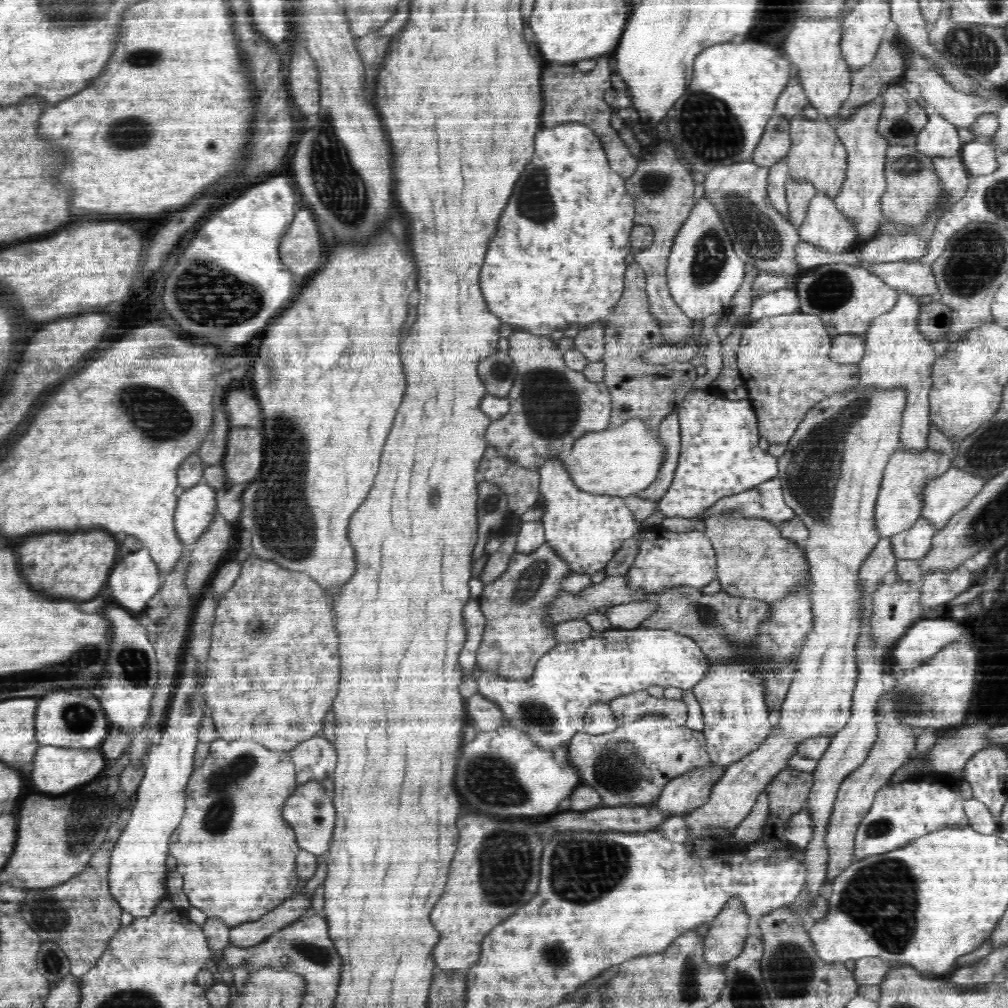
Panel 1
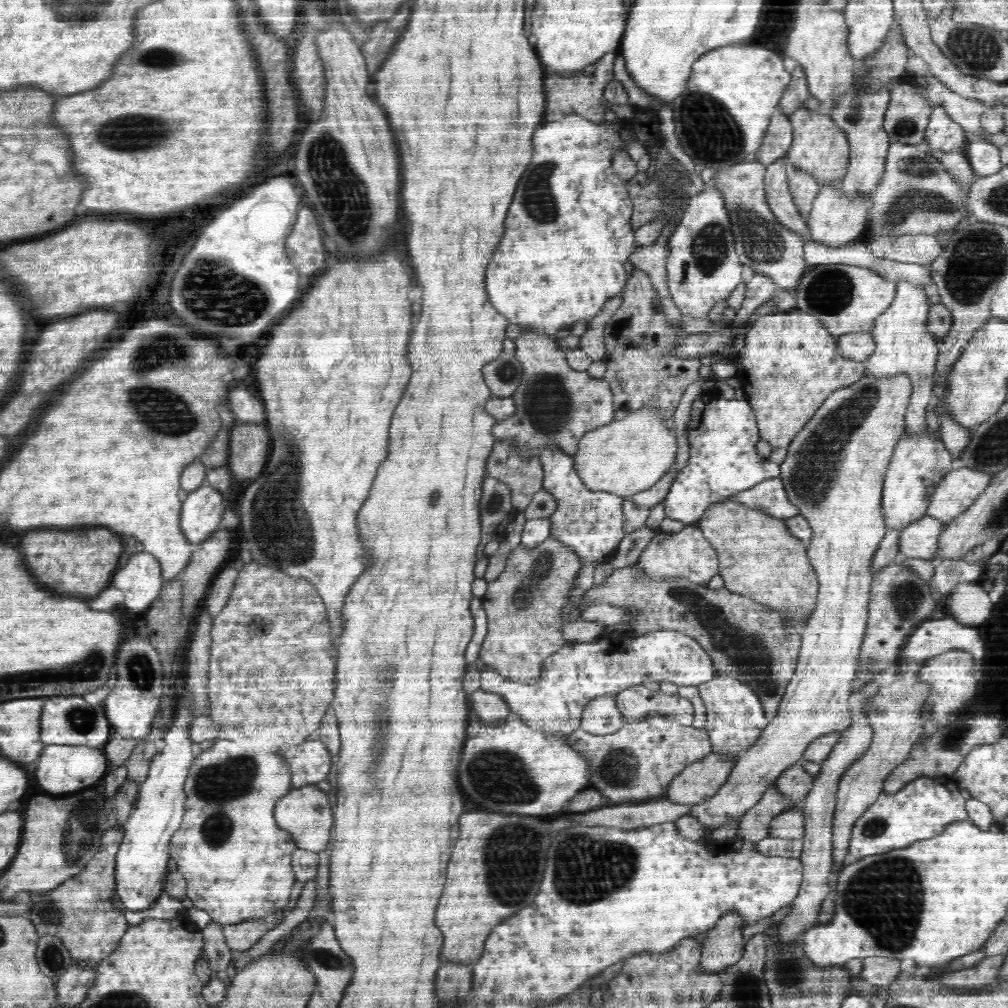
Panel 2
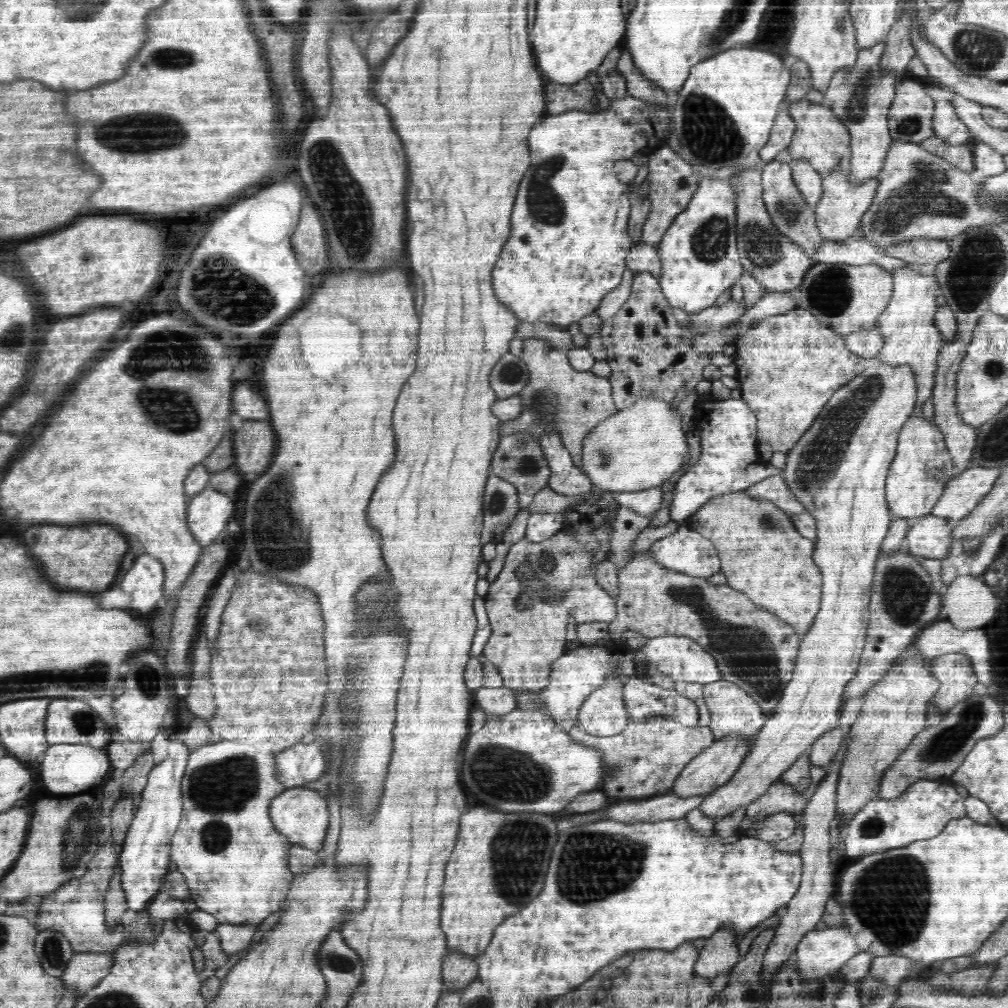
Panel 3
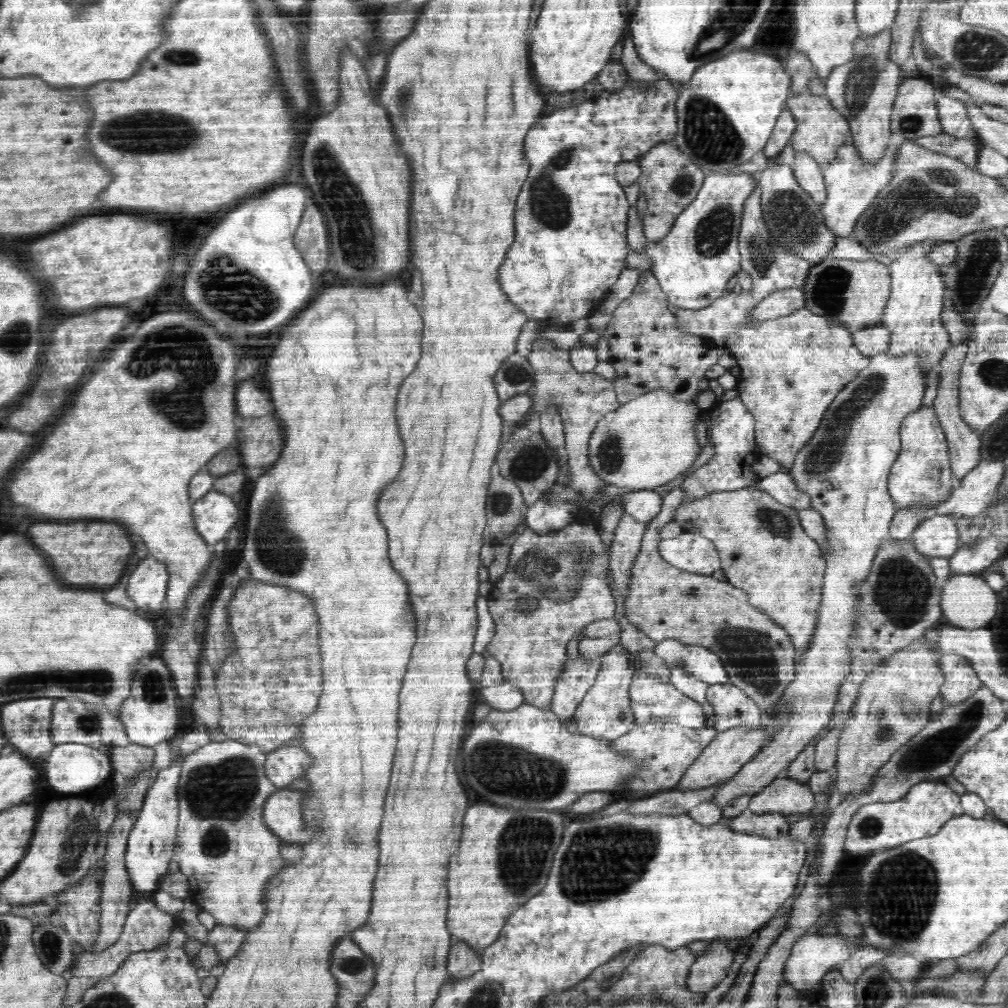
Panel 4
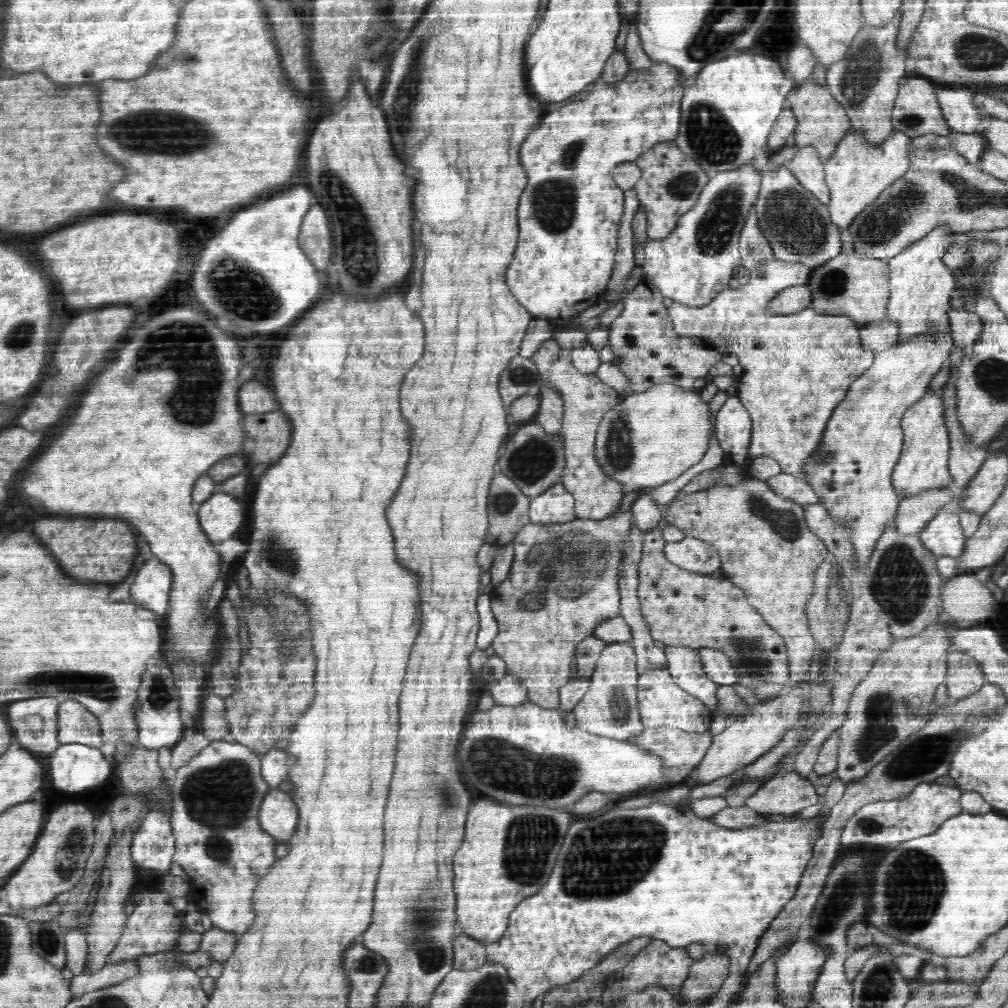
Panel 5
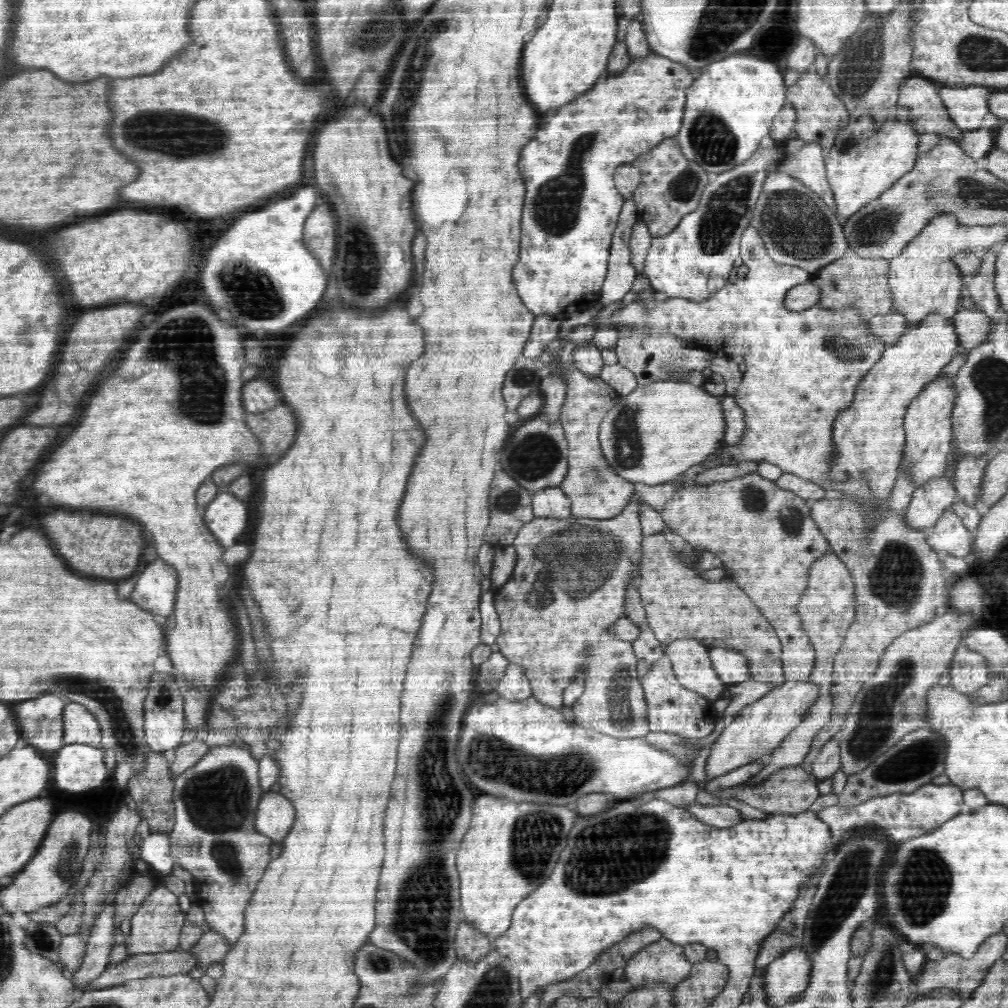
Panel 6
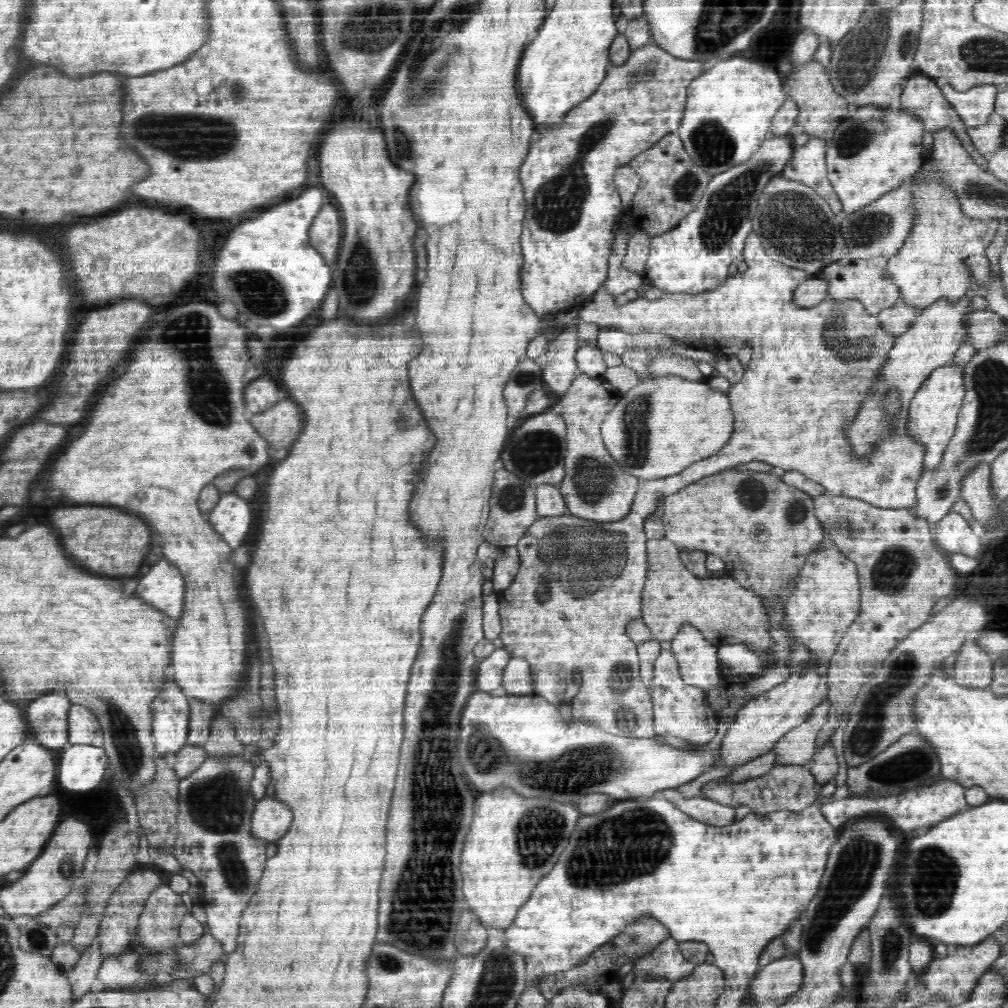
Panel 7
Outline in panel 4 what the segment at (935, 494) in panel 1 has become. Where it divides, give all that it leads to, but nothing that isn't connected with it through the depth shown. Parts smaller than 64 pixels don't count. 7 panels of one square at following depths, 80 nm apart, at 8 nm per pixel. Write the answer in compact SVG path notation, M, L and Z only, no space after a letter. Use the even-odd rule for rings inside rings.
M980 461L962 480L960 486L946 496L946 500L933 508L935 514L950 514L955 518L972 517L981 518L984 512L991 507L991 502L997 497L997 490L1006 467L1001 462Z

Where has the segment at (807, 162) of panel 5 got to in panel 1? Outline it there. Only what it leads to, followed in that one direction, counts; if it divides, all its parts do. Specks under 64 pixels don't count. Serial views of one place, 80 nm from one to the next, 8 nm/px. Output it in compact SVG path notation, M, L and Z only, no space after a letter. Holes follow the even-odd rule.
M788 178L786 202L788 203L790 222L798 228L807 215L810 201L816 196L816 186L811 181Z

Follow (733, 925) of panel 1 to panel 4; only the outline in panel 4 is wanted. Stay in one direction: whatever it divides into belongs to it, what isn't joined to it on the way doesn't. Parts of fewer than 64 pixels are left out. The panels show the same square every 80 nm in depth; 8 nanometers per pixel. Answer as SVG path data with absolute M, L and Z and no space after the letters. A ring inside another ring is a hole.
M726 939L711 940L708 948L695 958L686 980L686 987L693 995L705 995L728 974L735 952L725 942Z

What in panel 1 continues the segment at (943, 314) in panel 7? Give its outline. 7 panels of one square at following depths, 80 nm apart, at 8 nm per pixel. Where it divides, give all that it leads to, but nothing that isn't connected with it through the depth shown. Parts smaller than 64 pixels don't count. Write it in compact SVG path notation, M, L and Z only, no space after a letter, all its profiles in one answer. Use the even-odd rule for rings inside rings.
M856 386L846 393L834 393L806 412L807 417L795 430L786 444L786 452L777 458L778 478L782 481L784 500L794 509L808 528L808 538L802 545L809 563L812 603L812 629L805 634L804 644L796 660L796 672L789 685L784 704L780 708L780 720L769 730L760 748L741 757L726 768L714 786L708 802L684 816L688 834L694 840L720 838L727 841L752 810L758 795L766 790L775 776L783 771L788 762L798 754L798 746L815 737L832 737L842 730L851 716L853 690L859 666L855 648L858 646L862 627L862 601L866 585L860 579L860 568L879 542L875 504L889 459L900 450L899 436L902 416L907 404L907 390L892 388L876 389L872 386Z

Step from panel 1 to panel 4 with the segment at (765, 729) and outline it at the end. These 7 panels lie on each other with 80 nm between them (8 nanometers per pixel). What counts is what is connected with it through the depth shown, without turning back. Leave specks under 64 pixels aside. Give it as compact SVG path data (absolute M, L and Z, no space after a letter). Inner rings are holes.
M730 683L707 688L707 701L714 709L713 727L724 732L738 726L765 724L765 712L743 690Z

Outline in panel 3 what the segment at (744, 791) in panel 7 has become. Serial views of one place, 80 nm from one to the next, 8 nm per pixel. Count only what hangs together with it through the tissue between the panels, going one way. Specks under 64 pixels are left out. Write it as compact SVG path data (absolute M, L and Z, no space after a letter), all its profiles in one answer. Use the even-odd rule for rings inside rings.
M786 781L774 782L768 792L757 797L752 804L747 806L745 816L749 820L763 820L770 814L786 812L795 816L800 816L809 802L808 792L798 791L792 784Z

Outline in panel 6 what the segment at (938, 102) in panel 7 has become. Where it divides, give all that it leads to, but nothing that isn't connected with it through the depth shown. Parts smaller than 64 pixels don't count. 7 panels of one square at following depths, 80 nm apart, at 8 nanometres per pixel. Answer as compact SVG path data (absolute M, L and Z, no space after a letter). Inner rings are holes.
M925 77L906 79L899 88L895 120L907 121L921 134L943 134L956 141L963 139L963 132L956 126L939 95L940 86Z

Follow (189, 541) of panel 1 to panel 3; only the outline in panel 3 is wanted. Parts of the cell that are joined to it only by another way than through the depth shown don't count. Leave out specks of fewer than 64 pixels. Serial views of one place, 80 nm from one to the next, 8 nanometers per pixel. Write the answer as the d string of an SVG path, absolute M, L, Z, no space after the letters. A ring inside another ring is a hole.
M206 485L188 503L187 524L195 539L207 547L222 538L224 527L230 522L234 510L234 502L228 498L227 493Z

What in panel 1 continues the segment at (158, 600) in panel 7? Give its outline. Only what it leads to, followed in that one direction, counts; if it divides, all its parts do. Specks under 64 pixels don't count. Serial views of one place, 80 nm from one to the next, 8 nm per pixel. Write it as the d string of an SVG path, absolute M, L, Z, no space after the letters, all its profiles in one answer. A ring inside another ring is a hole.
M146 547L126 556L108 578L112 598L128 610L144 610L155 600L159 591L157 564Z

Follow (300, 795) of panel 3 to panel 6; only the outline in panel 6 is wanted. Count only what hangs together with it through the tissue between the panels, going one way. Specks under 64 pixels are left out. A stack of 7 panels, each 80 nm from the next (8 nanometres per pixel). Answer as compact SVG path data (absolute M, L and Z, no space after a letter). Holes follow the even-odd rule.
M270 790L262 796L258 804L255 827L261 835L282 844L284 836L294 824L295 816L294 805L284 795Z

